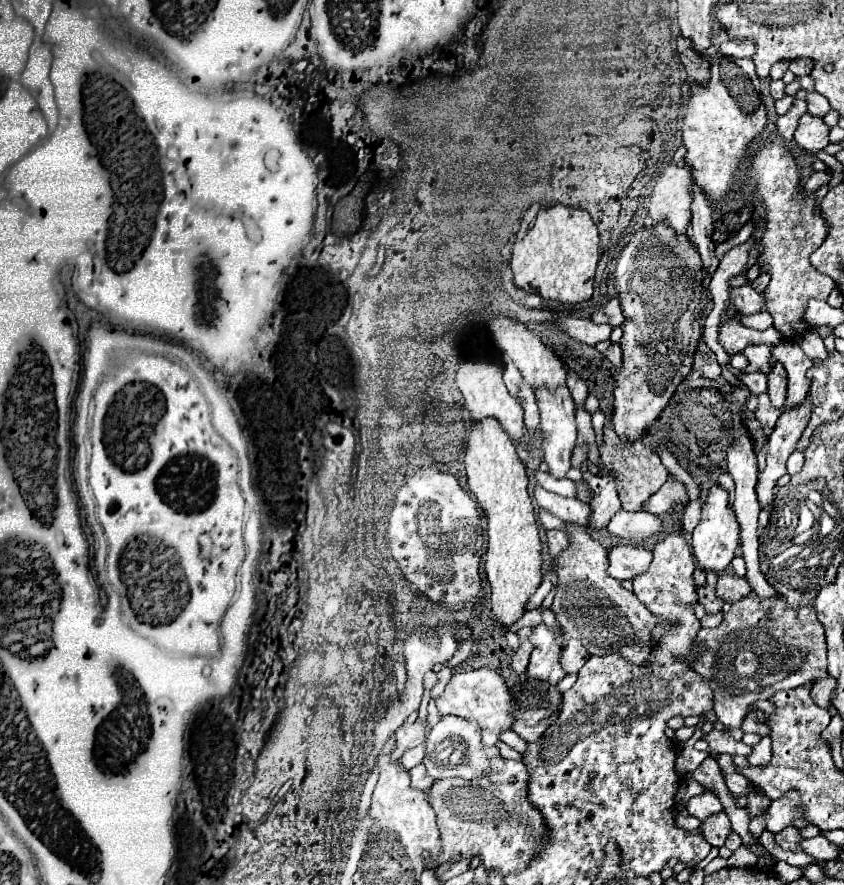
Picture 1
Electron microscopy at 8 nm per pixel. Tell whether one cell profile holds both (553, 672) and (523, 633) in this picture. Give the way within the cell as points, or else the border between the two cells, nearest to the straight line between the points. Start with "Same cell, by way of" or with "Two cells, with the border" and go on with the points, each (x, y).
Two cells, with the border (525, 675), (530, 663), (532, 650), (534, 650), (534, 645), (530, 642), (531, 628)

